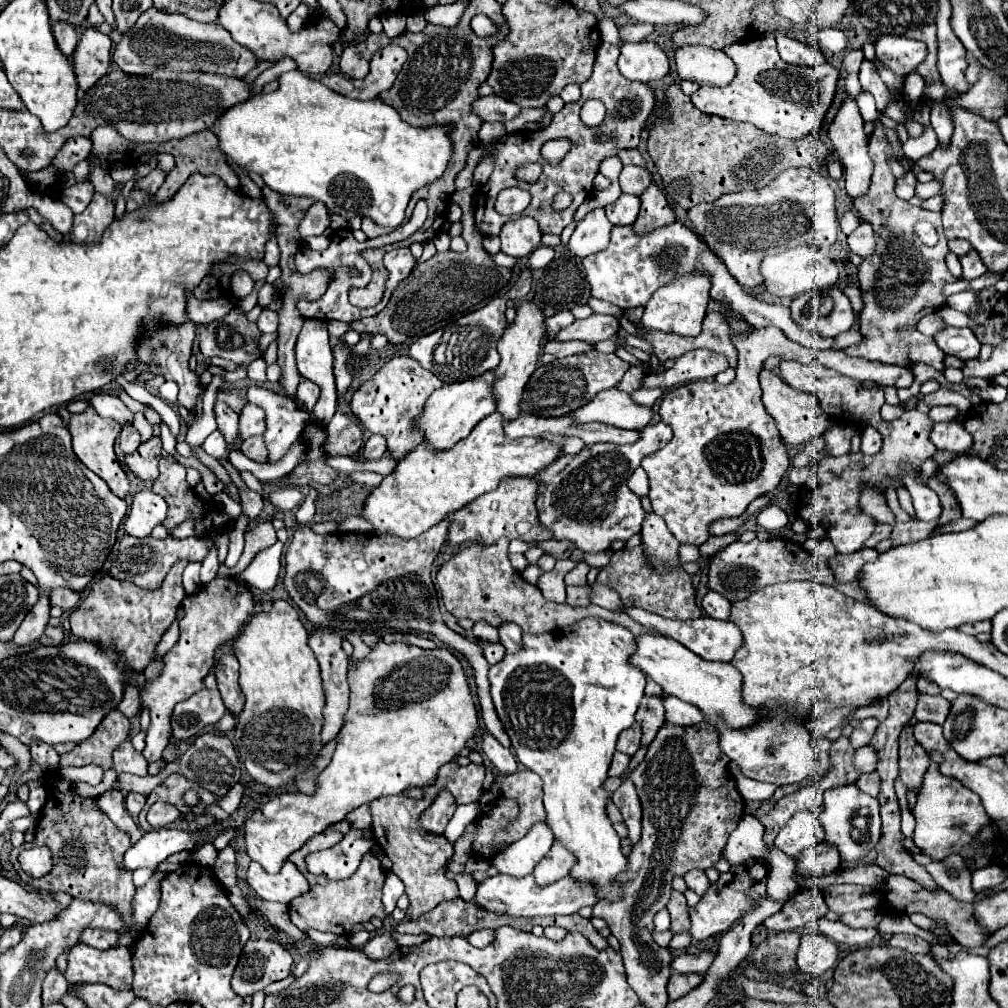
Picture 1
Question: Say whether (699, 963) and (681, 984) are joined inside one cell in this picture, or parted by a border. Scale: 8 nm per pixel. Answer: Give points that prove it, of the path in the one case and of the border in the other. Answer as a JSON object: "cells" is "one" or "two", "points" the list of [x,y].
{"cells":"two","points":[[672,972],[680,973],[683,975],[688,975],[689,973],[704,974]]}

